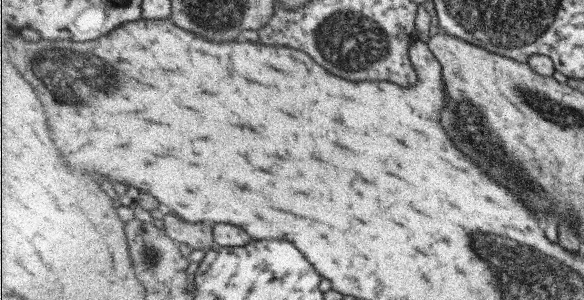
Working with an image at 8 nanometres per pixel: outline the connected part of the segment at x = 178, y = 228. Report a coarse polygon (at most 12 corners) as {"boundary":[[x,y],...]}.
{"boundary":[[164,212],[167,234],[205,253],[216,246],[211,224]]}

